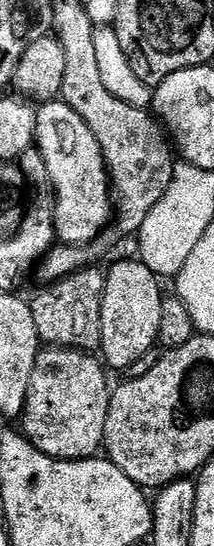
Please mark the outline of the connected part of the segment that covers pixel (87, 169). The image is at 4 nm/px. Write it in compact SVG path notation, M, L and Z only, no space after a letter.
M47 100L35 112L35 140L41 156L45 156L45 168L49 168L49 180L55 189L55 232L64 243L83 244L103 221L110 219L113 214L113 195L111 180L107 177L107 165L101 152L101 144L97 144L97 136L62 100Z

